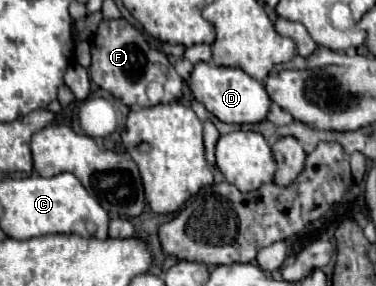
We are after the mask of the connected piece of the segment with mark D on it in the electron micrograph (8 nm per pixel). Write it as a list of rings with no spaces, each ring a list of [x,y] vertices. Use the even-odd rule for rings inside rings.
[[[197,63],[191,73],[191,91],[195,99],[201,101],[223,123],[253,125],[265,121],[271,107],[271,97],[267,95],[263,83],[259,83],[239,67],[217,67],[211,63]]]

